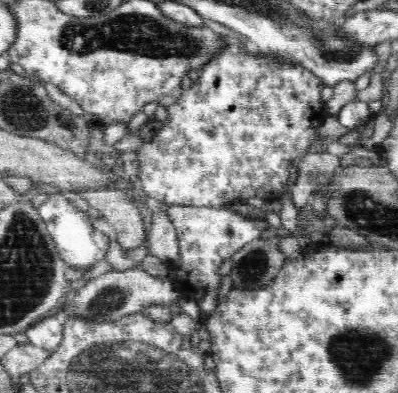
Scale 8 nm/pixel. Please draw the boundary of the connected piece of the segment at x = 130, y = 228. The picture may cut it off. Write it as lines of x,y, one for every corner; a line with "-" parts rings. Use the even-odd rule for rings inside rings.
121,186
93,191
77,191
88,202
89,207
100,210
115,229
118,243
125,250
135,250
145,242
145,224
137,204

